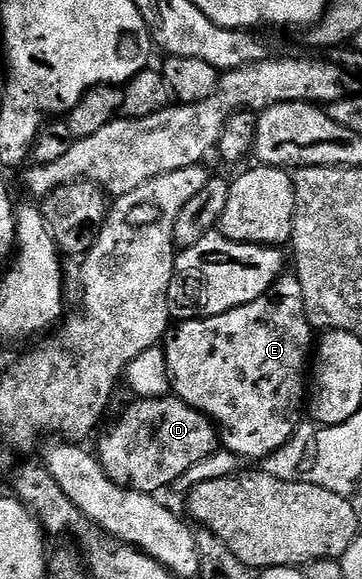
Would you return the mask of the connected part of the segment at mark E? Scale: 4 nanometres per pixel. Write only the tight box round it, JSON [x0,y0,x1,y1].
[163,273,315,460]

